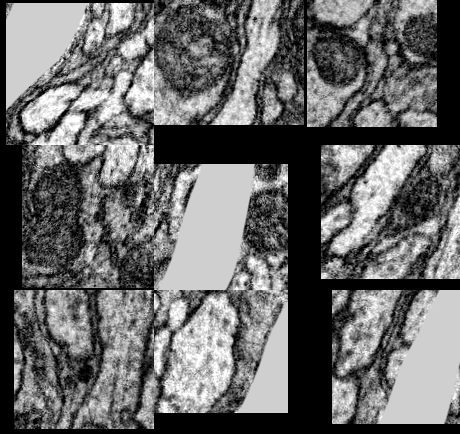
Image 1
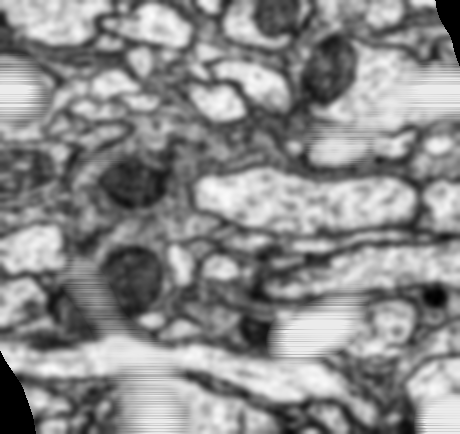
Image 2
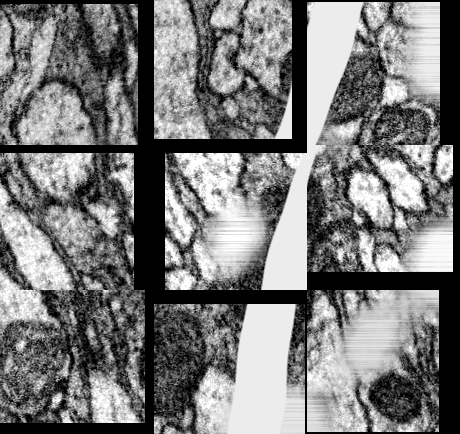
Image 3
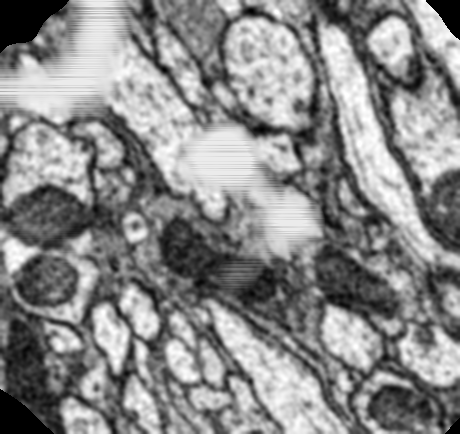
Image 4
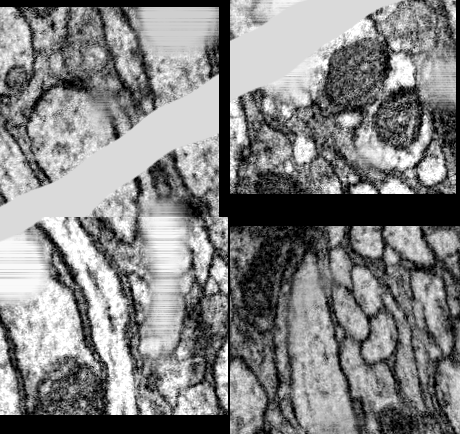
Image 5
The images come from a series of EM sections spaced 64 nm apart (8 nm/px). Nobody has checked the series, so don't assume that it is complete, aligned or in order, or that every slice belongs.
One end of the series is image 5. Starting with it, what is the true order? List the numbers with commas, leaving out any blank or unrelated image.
5, 4, 3, 2, 1

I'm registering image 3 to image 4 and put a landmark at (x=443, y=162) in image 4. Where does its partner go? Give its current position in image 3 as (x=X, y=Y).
(x=14, y=319)

